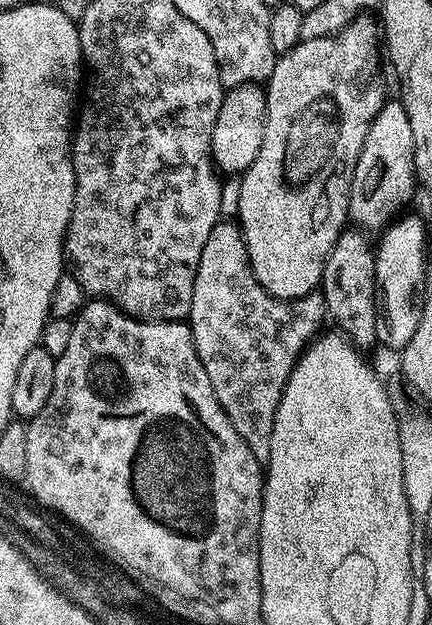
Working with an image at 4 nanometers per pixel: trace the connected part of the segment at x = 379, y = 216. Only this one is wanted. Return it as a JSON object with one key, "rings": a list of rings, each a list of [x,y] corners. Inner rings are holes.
{"rings":[[[387,101],[376,113],[356,161],[350,186],[349,222],[367,233],[381,232],[403,210],[401,207],[409,201],[414,187],[416,191],[412,125],[400,101]]]}

